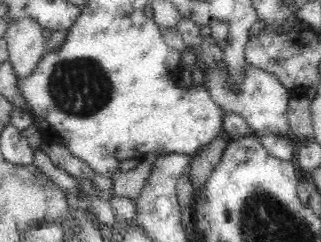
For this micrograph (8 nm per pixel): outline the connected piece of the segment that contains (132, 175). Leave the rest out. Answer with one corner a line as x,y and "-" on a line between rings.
156,151
147,153
135,169
122,172
121,169
111,178
115,196
122,196
137,201
144,190
152,167
157,159

